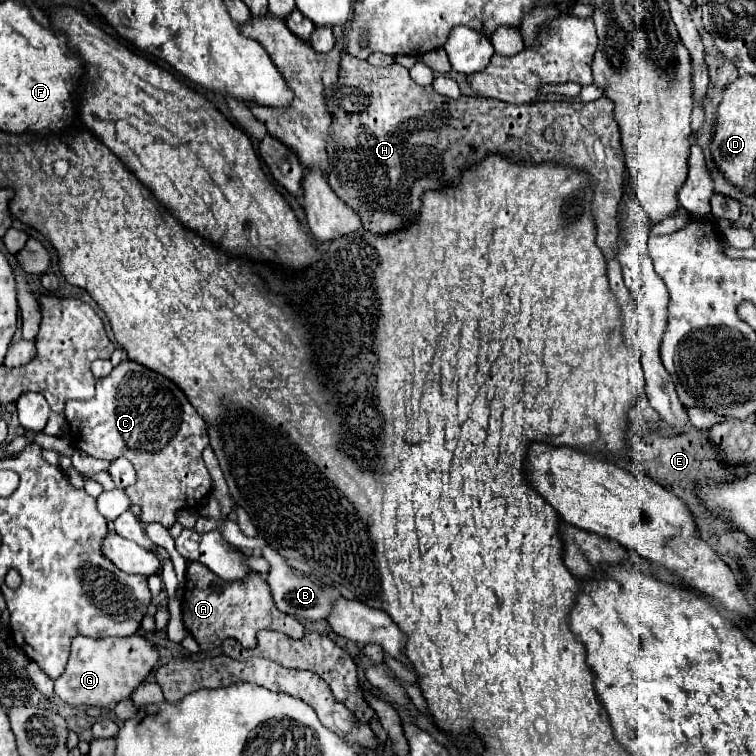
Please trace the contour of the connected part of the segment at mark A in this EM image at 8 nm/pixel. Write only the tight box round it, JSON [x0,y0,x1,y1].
[181,561,305,651]

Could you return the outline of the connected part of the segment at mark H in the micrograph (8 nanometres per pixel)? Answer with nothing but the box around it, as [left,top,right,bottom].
[325,53,625,257]

